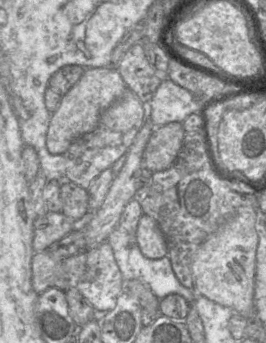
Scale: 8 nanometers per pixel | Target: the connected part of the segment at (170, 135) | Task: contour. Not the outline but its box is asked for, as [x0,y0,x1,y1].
[143,122,185,172]

